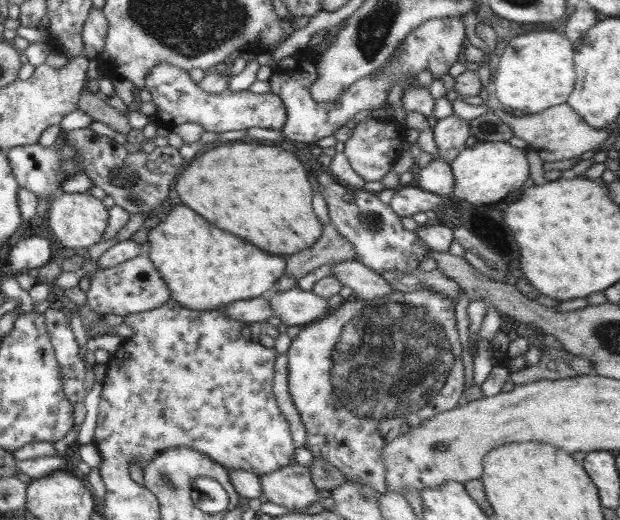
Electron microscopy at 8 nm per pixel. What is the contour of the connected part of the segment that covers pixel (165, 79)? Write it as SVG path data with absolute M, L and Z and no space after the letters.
M160 62L150 70L145 87L157 106L157 112L154 113L157 126L173 128L185 123L200 124L205 132L220 135L254 127L269 129L276 134L286 125L286 107L276 94L270 91L254 93L250 90L232 92L228 89L216 94L206 93L198 88L188 71L166 62Z

